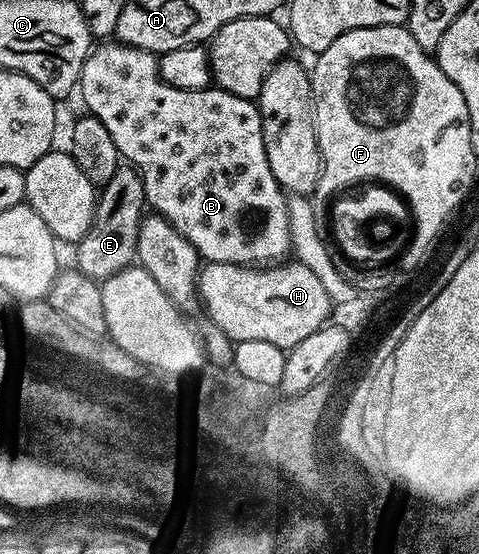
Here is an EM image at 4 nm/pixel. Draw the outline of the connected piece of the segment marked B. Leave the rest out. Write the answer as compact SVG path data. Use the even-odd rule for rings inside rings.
M100 43L88 54L82 63L78 94L84 100L84 105L91 116L96 117L110 131L110 139L114 139L114 147L120 152L121 158L129 165L135 165L144 181L144 199L152 205L159 216L164 217L174 228L195 247L205 262L234 263L235 265L250 265L253 267L267 267L273 263L280 263L293 252L290 239L290 219L288 218L288 197L280 184L274 179L274 171L270 171L270 163L266 163L266 143L262 139L262 119L255 100L239 97L219 87L207 89L179 89L170 87L160 77L160 63L157 54L147 53L133 45L119 43Z

